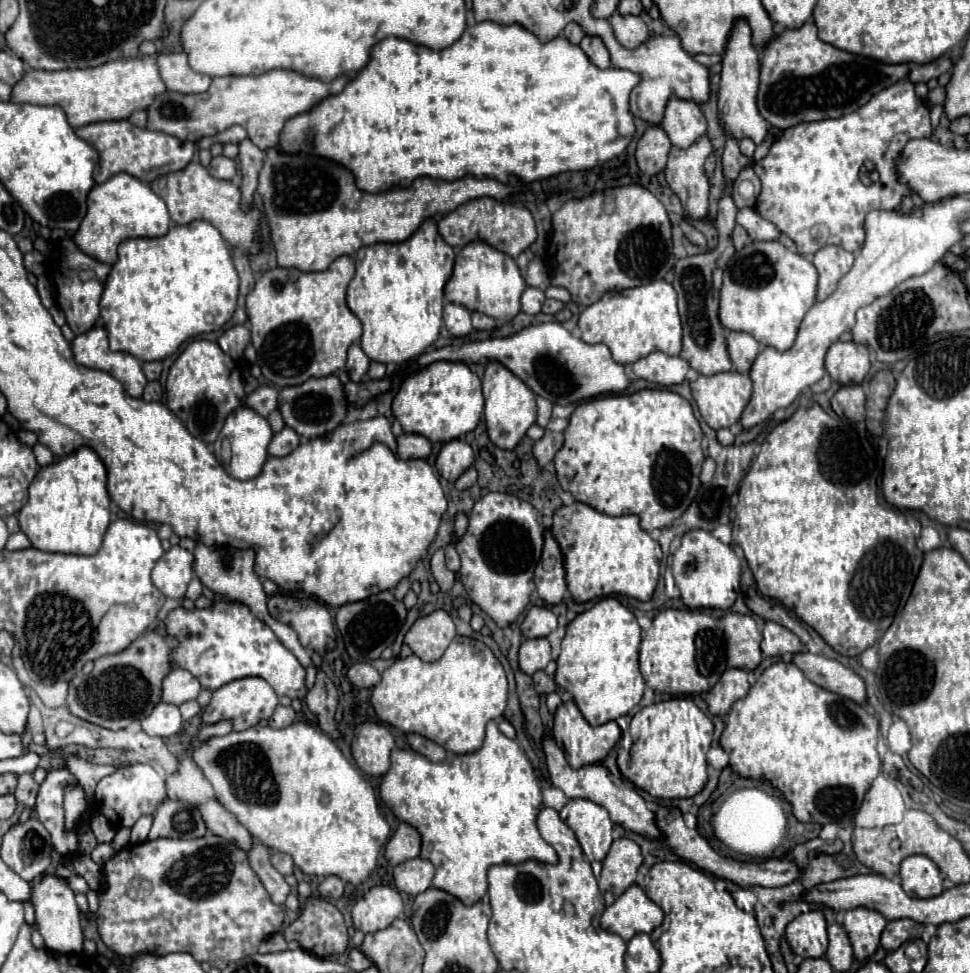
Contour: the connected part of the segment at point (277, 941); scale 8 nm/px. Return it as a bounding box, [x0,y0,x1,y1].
[259,932,287,954]

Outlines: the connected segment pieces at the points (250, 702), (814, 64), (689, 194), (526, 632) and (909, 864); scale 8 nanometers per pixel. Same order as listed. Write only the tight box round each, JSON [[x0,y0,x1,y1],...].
[[201,678,279,730],[757,22,909,128],[665,136,713,220],[521,606,557,638],[901,856,943,898]]

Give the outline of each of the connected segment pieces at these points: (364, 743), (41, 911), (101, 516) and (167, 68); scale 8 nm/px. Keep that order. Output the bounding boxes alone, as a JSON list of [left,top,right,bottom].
[[351,722,395,776],[31,874,83,954],[19,446,111,554],[159,54,211,94]]

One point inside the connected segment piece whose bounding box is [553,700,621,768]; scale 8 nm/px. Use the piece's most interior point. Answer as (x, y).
(583, 745)

